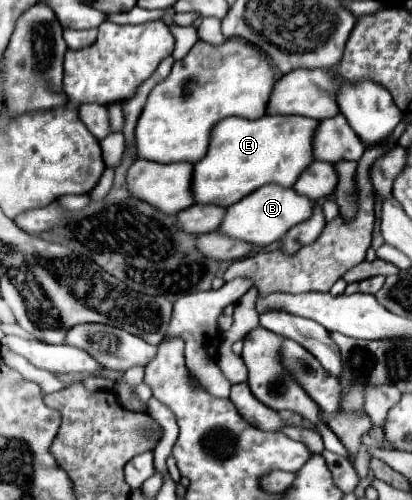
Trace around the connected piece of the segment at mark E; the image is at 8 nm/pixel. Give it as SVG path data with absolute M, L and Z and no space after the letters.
M264 115L260 119L244 119L244 117L226 117L212 129L212 141L204 159L194 165L194 181L192 191L196 203L206 205L222 205L230 207L242 197L250 195L262 185L278 183L282 187L292 187L296 179L306 171L306 167L314 161L312 155L312 135L320 121L300 117L300 115Z

